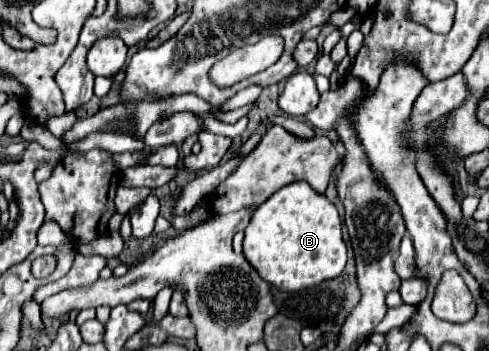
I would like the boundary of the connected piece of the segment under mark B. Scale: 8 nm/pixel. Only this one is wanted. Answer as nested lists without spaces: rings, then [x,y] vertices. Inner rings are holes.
[[[294,181],[262,203],[254,211],[244,237],[246,259],[262,279],[282,291],[302,291],[326,281],[332,263],[332,277],[338,277],[344,271],[342,261],[348,259],[344,249],[346,245],[342,241],[342,221],[338,209],[306,181]]]

